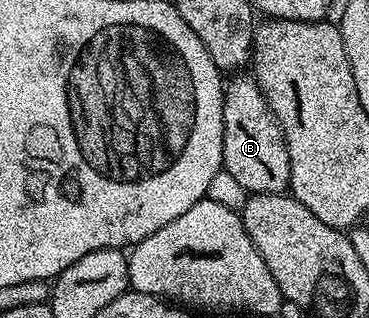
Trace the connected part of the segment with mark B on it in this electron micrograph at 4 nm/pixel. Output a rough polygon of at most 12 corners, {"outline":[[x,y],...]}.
{"outline":[[250,73],[226,83],[223,170],[248,195],[284,193],[277,116]]}

